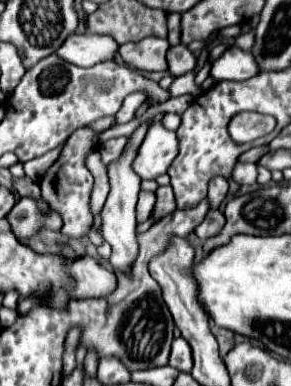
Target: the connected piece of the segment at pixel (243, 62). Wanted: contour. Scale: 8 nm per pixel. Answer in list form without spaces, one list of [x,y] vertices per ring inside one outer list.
[[[229,47],[219,59],[213,61],[211,75],[215,81],[245,81],[257,75],[257,63],[253,63],[251,53]]]

